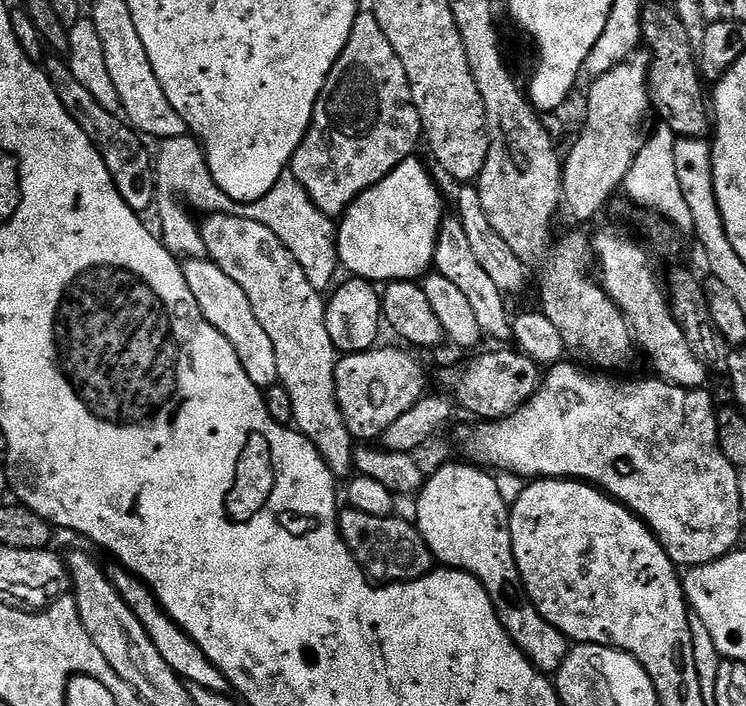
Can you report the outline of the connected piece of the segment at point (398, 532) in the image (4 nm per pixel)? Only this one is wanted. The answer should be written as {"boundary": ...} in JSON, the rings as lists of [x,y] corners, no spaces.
{"boundary":[[[353,506],[339,513],[337,524],[340,536],[346,541],[360,567],[369,579],[376,582],[397,583],[416,580],[433,571],[434,559],[421,538],[417,527],[408,519],[396,518],[394,514],[376,516]]]}

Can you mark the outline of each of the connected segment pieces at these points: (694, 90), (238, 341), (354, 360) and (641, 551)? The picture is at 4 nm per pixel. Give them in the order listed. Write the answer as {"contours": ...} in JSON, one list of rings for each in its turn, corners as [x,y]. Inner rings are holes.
{"contours":[[[[645,3],[640,13],[640,28],[643,43],[648,43],[652,60],[648,70],[650,104],[660,115],[659,119],[675,132],[677,137],[707,137],[710,132],[710,108],[706,103],[706,92],[700,89],[702,77],[694,67],[693,51],[688,49],[683,26],[672,6],[667,3]]],[[[189,257],[183,261],[182,267],[186,274],[187,286],[197,299],[203,317],[234,346],[247,377],[262,390],[268,389],[267,387],[272,384],[274,386],[278,379],[277,355],[274,354],[270,336],[266,334],[266,330],[262,328],[257,315],[254,314],[246,292],[211,259]]],[[[376,346],[371,351],[345,355],[336,365],[336,400],[349,434],[357,441],[380,438],[392,422],[425,395],[424,368],[407,347],[401,347]]],[[[536,478],[529,484],[532,485],[521,490],[516,505],[513,503],[510,508],[513,555],[516,558],[524,589],[534,607],[540,612],[542,619],[553,624],[558,631],[568,637],[569,641],[576,644],[605,644],[607,648],[627,649],[629,645],[624,641],[624,604],[660,604],[660,608],[668,608],[668,612],[672,612],[676,620],[672,620],[672,624],[656,624],[656,628],[636,628],[636,636],[640,636],[640,632],[644,632],[644,636],[648,636],[648,632],[672,632],[672,636],[676,636],[676,640],[680,640],[680,644],[688,648],[688,628],[684,628],[684,620],[690,615],[690,605],[684,591],[682,576],[681,573],[676,573],[679,572],[677,565],[672,563],[666,550],[660,545],[656,535],[652,533],[652,529],[635,512],[631,512],[625,504],[613,500],[607,492],[601,492],[594,484],[567,478]]]]}

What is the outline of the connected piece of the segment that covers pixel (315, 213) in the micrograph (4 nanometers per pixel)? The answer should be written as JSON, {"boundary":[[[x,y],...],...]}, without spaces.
{"boundary":[[[284,180],[269,196],[272,203],[272,225],[269,229],[274,230],[278,239],[292,251],[294,259],[303,266],[309,282],[318,290],[324,290],[324,287],[335,278],[336,268],[338,269],[336,250],[338,232],[333,221],[312,205],[303,188],[296,186],[293,187],[293,192],[290,192],[290,186],[291,183]]]}

